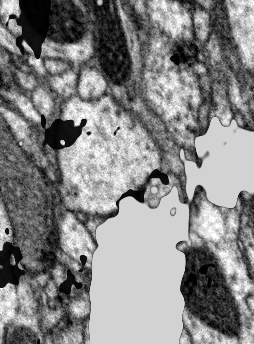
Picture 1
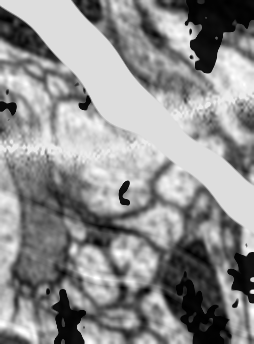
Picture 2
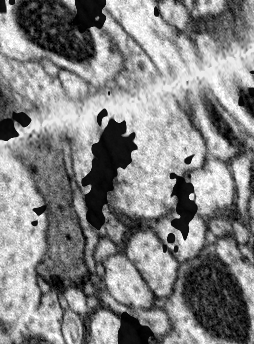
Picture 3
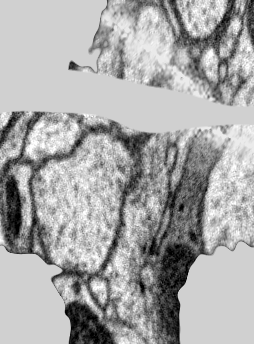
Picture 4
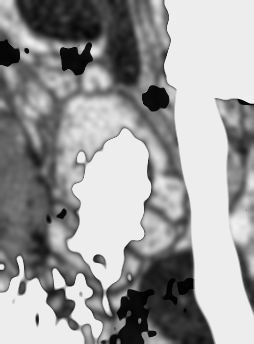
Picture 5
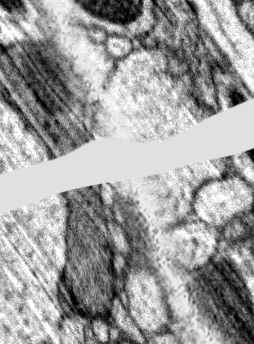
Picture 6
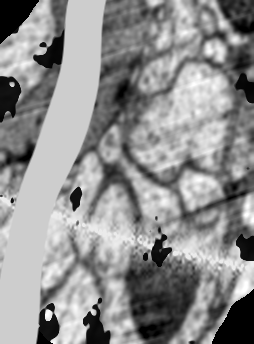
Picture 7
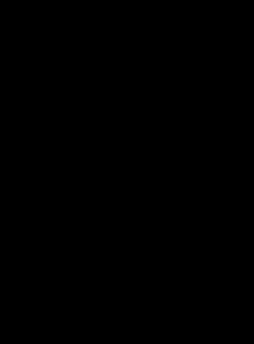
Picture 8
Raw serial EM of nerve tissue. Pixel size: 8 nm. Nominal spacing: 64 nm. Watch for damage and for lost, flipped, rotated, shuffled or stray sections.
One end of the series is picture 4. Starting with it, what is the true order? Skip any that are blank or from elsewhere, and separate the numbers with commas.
4, 3, 6, 2, 7, 5, 1

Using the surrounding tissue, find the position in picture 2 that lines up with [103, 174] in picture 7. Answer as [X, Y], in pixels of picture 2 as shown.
[91, 245]

